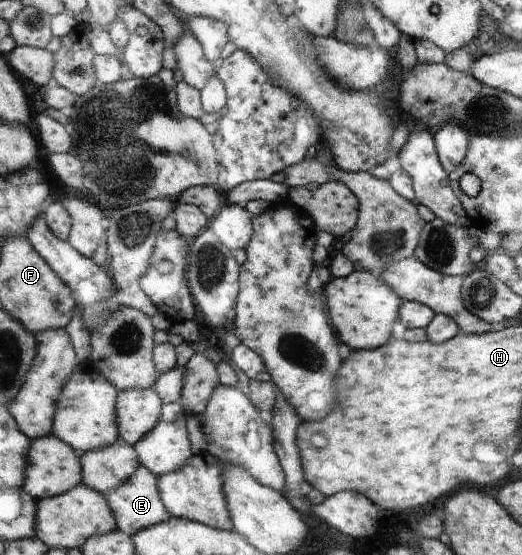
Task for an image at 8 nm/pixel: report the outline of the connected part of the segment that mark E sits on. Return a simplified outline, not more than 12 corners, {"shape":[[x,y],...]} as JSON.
{"shape":[[144,465],[106,497],[131,536],[173,517]]}

